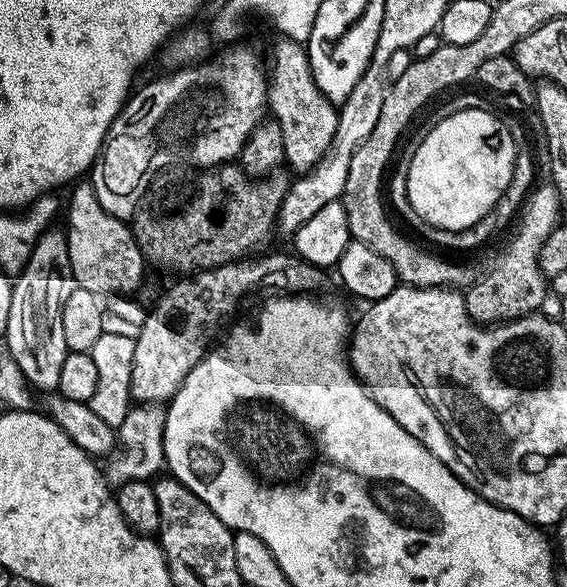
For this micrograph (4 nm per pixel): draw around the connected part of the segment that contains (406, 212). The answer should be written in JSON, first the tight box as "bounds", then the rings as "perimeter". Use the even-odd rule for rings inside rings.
{"bounds":[387,93,497,250],"perimeter":[[[461,93],[458,97],[453,97],[450,101],[445,101],[442,105],[434,104],[432,107],[426,108],[424,112],[413,118],[413,122],[406,127],[403,135],[399,135],[399,143],[397,150],[393,153],[391,162],[391,172],[387,177],[387,201],[391,206],[392,212],[398,218],[402,217],[419,236],[422,242],[430,241],[438,250],[441,249],[477,249],[493,232],[497,229],[496,216],[490,215],[483,218],[479,223],[475,223],[472,229],[465,229],[461,233],[455,231],[447,231],[439,227],[431,227],[423,219],[419,219],[419,215],[415,215],[415,207],[411,207],[411,199],[407,199],[407,171],[411,167],[411,159],[415,155],[415,151],[419,147],[419,143],[423,143],[423,139],[427,139],[427,135],[431,135],[431,131],[439,123],[443,123],[443,119],[447,119],[451,115],[455,115],[464,109],[483,109],[486,108],[487,102],[477,93]],[[397,213],[398,214],[397,214]],[[425,240],[425,241],[424,241]],[[441,248],[441,249],[440,249]]]}

